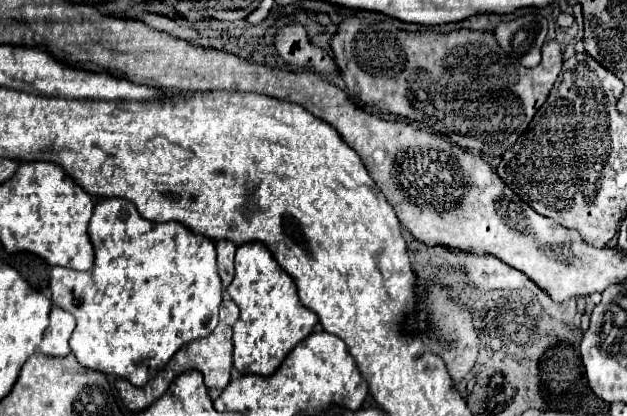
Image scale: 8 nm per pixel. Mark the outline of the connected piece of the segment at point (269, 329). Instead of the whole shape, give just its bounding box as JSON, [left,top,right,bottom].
[227,241,317,375]

